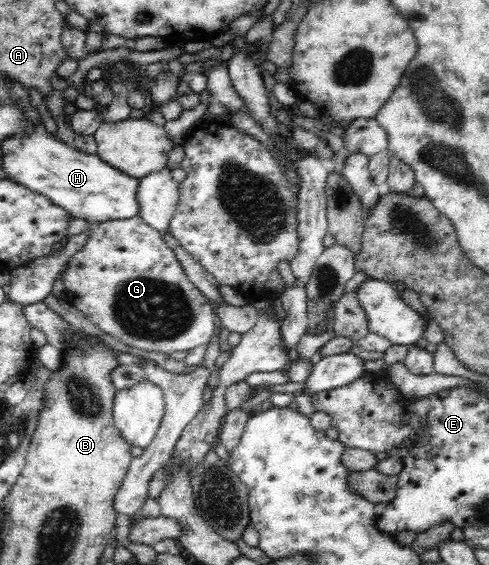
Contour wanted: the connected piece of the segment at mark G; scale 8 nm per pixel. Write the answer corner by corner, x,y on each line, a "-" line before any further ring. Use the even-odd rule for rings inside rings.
137,216
129,219
107,220
101,223
90,224
91,235
87,243
68,261
69,269
64,275
66,291
72,293
73,306
75,306
83,315
93,322
103,333
111,335
131,347
139,347
147,351
162,351
171,354
173,351
191,351
195,347
206,344
213,337
215,331
215,315
208,305
206,298
190,283
190,279
186,277
183,269
180,267
179,261
176,260
175,253
169,250
167,244
161,240
161,234
156,229
143,222
143,219

